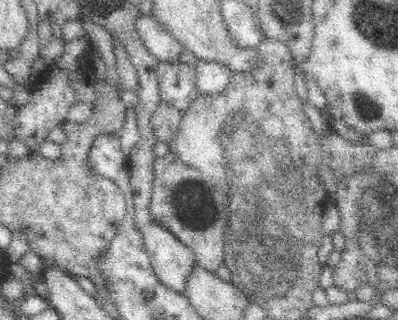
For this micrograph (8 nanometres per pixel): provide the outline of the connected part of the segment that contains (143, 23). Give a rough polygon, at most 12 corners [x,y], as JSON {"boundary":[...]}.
{"boundary":[[152,16],[135,27],[159,63],[180,62],[184,46]]}

